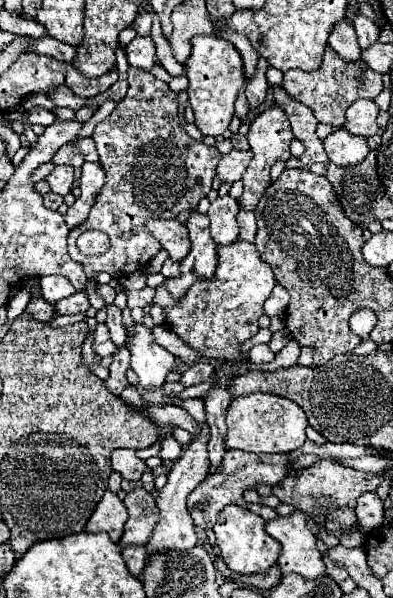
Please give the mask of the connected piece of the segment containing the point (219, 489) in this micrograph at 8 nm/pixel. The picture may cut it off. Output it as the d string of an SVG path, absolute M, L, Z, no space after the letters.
M227 451L221 471L209 475L201 485L193 489L187 499L187 509L193 519L193 525L199 529L211 529L219 511L225 505L233 503L237 497L243 497L245 489L255 489L259 483L275 485L277 481L281 481L281 477L287 477L287 467L291 465L291 461L293 459L287 455L253 455L247 451Z

